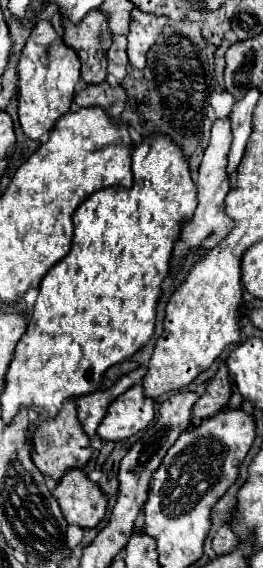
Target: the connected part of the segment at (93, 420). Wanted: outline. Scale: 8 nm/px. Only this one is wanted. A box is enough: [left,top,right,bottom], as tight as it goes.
[75,367,145,439]

